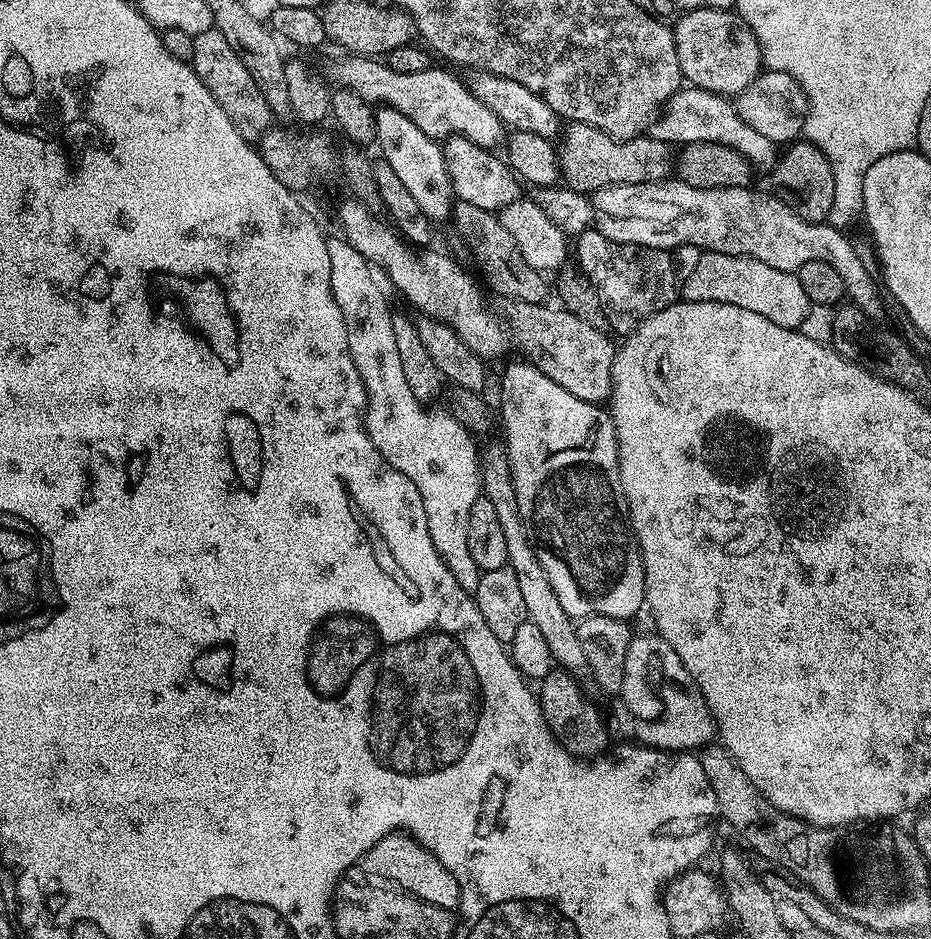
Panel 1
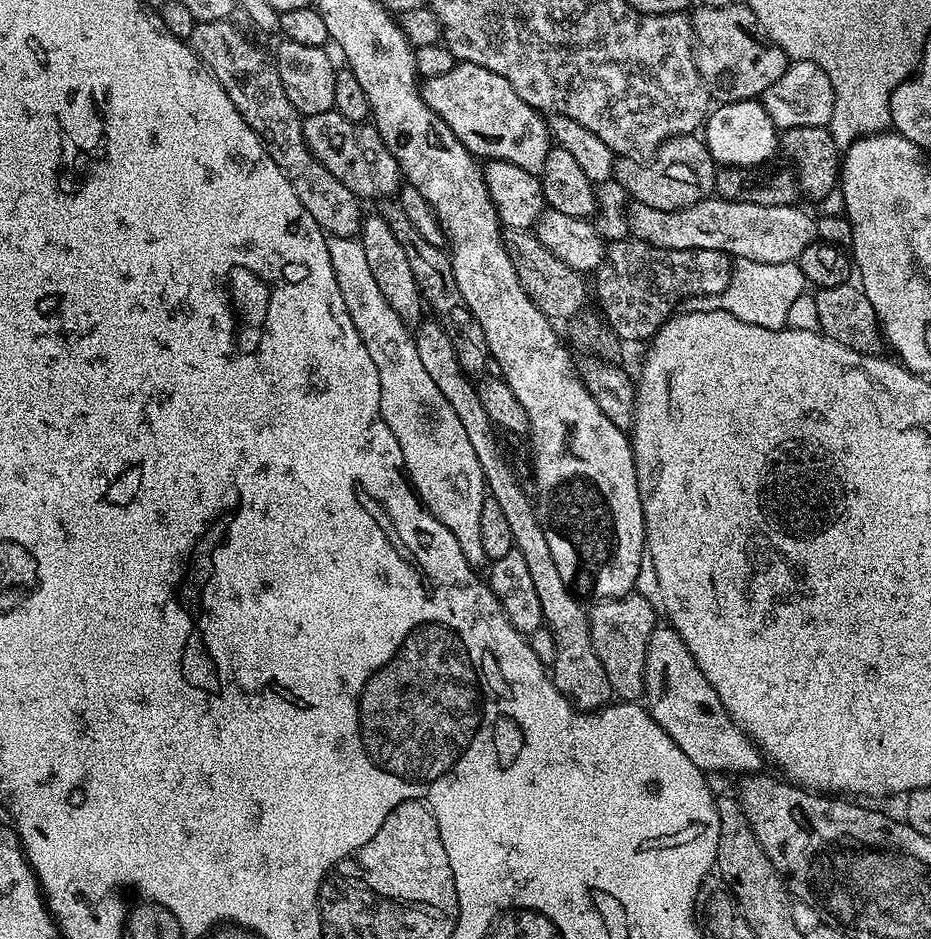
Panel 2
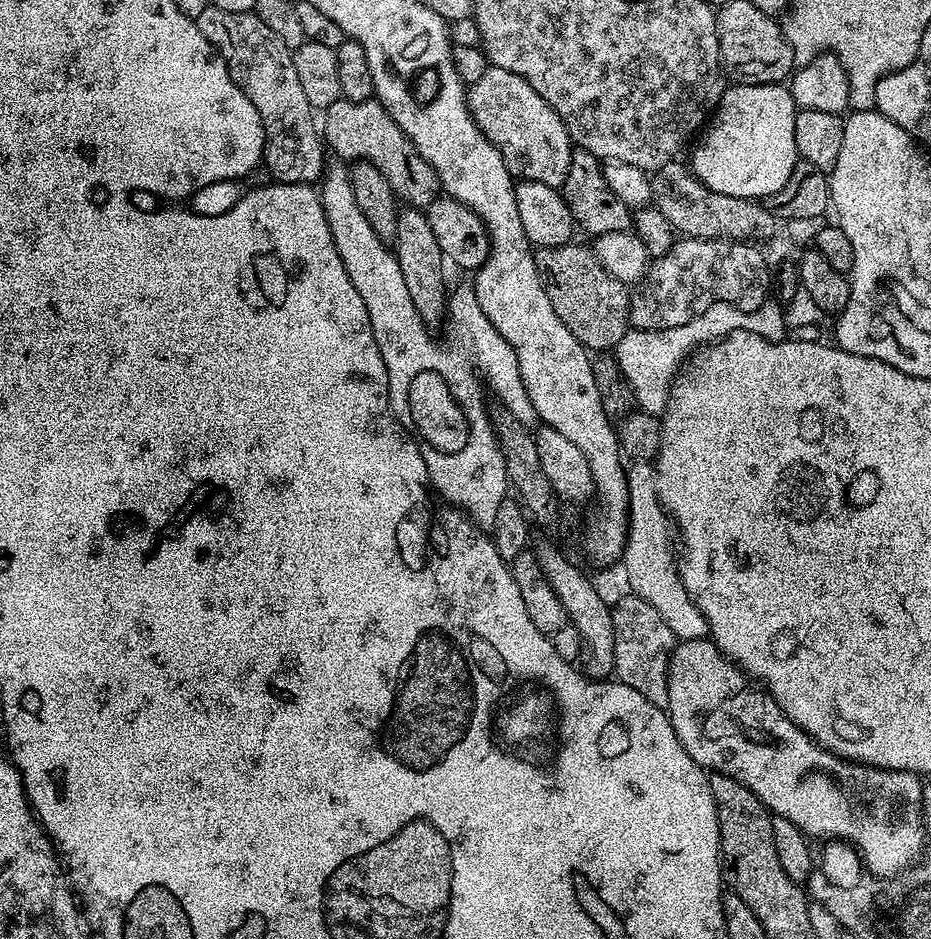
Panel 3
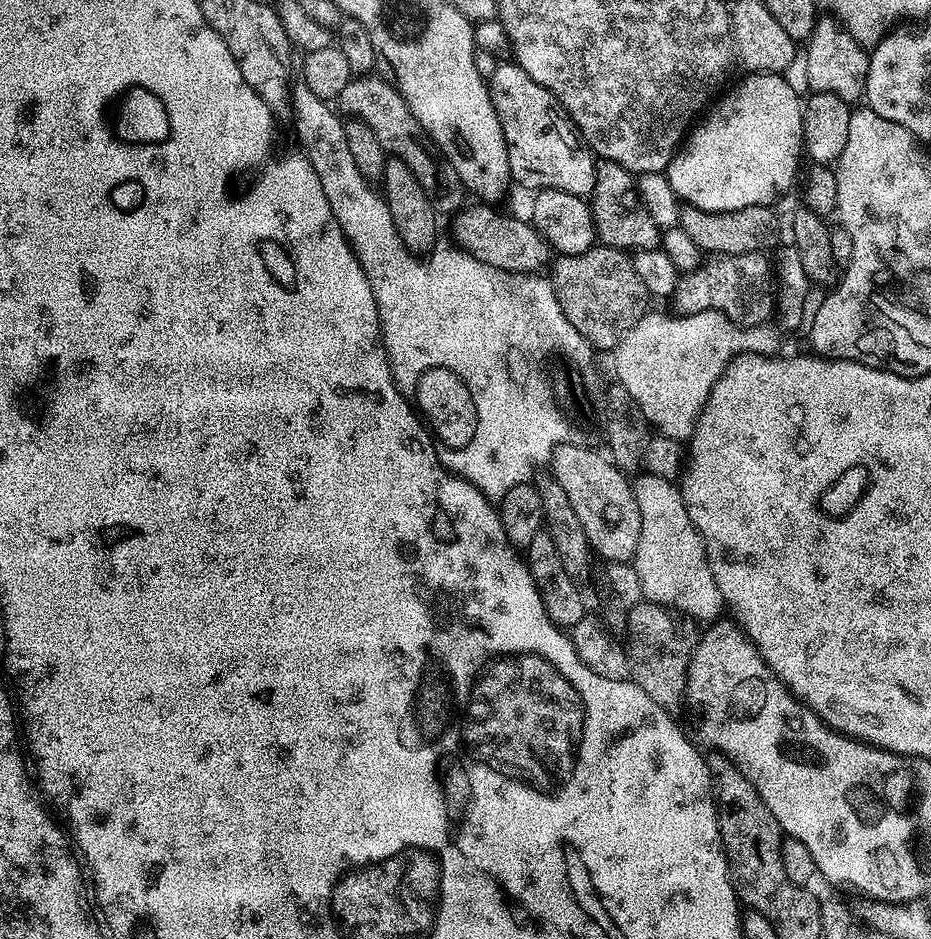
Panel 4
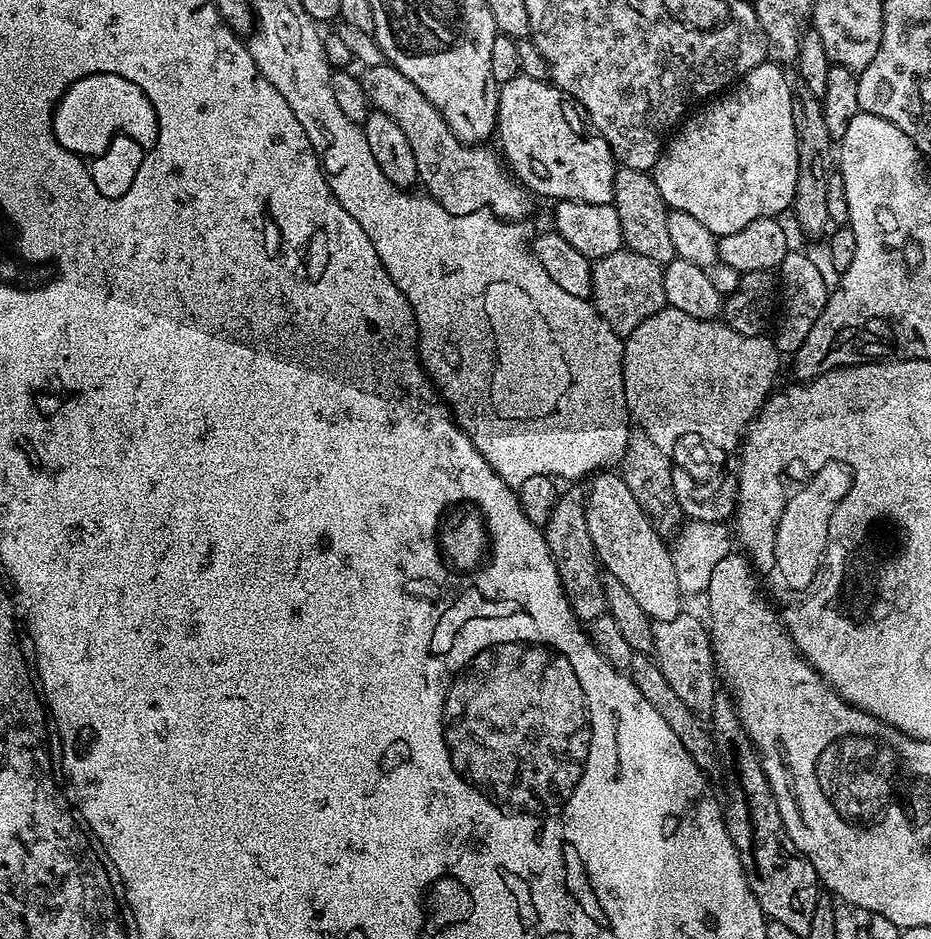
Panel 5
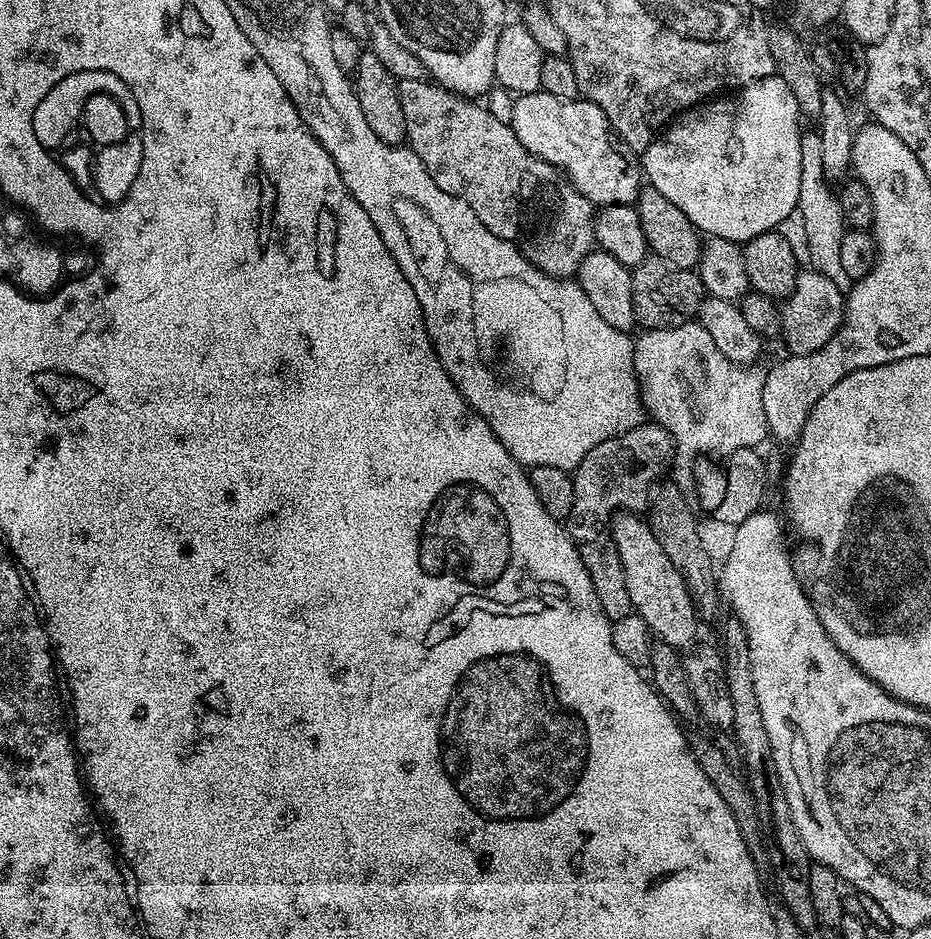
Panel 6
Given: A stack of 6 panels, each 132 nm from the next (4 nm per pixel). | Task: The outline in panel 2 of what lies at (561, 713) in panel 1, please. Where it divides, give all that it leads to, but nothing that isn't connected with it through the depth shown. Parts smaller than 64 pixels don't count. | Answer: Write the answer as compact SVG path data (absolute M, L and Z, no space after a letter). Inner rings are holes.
M424 318L415 325L414 339L418 358L422 358L422 366L434 382L438 382L438 390L442 390L442 398L450 402L454 414L458 414L462 427L470 437L470 446L474 446L474 454L478 454L478 462L482 466L482 474L487 495L502 511L510 525L512 543L526 558L526 567L530 570L530 579L534 581L534 590L538 590L538 602L542 602L544 624L554 634L554 646L558 651L550 666L550 675L558 690L576 705L581 712L595 712L603 708L613 699L610 678L606 678L606 670L602 670L602 662L592 645L589 609L579 604L577 593L562 582L562 574L558 574L558 566L554 566L554 557L550 554L550 546L546 542L546 534L542 534L542 526L538 522L536 505L533 497L520 485L514 469L508 465L504 452L500 449L497 429L486 414L486 406L482 406L482 398L478 398L473 377L462 370L458 362L458 354L454 354L454 345L449 335L435 318Z

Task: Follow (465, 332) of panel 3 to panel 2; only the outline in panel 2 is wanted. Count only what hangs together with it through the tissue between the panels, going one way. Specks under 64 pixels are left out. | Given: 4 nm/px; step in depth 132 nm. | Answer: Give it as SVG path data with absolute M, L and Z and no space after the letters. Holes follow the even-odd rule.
M328 236L330 250L330 266L334 266L334 278L338 278L338 286L342 290L342 298L346 298L346 308L354 318L354 326L358 326L358 334L362 342L366 342L366 350L370 350L370 358L374 358L374 366L378 366L380 379L380 416L394 430L394 438L398 438L398 446L402 446L403 469L420 501L424 503L450 534L458 538L458 546L462 546L462 554L466 554L466 562L477 570L489 563L486 550L482 550L482 534L480 520L482 506L486 499L486 485L482 466L478 462L478 454L474 454L474 446L470 446L470 437L462 427L458 414L450 407L450 402L442 398L442 390L438 390L438 382L426 374L422 366L422 358L418 358L416 341L409 325L400 317L400 313L385 298L384 292L378 288L378 282L370 270L366 259L366 250L362 250L362 242L356 236Z

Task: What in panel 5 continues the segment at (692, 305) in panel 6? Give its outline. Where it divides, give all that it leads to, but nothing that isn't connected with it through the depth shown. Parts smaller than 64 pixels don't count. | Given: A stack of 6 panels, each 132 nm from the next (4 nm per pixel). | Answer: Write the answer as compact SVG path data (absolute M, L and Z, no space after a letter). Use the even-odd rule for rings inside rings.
M621 250L606 254L592 266L591 303L600 317L622 338L627 338L646 318L658 314L668 303L664 285L664 269L646 254Z

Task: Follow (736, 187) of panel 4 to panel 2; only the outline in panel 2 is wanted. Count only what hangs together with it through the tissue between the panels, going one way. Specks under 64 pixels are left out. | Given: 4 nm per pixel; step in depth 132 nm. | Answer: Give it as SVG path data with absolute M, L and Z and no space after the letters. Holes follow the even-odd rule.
M759 99L713 107L703 125L702 139L717 165L729 168L758 168L767 165L778 152L777 126Z

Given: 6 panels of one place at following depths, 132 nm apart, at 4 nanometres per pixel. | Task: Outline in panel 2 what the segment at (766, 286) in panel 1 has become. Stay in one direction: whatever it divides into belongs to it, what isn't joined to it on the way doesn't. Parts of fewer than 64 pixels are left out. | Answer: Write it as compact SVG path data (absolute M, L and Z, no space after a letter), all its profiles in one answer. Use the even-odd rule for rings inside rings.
M737 259L732 266L732 277L727 286L716 296L697 296L694 308L697 312L713 312L722 309L723 312L734 314L734 318L742 318L742 322L750 322L754 326L763 328L783 328L787 322L790 306L798 297L806 292L806 281L799 263L790 262L754 262L753 260Z

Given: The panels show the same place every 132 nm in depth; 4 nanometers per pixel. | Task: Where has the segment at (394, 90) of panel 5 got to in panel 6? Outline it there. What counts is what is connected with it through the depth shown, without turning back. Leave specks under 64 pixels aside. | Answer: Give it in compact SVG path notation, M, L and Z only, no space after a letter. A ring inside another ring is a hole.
M431 79L401 80L400 101L402 118L406 118L406 144L426 166L430 178L446 194L464 200L474 210L478 222L498 238L515 242L522 255L538 270L558 280L575 277L580 263L587 258L596 244L594 206L560 169L550 166L542 158L530 154L518 142L511 123L499 120L480 102L465 98L440 87Z

